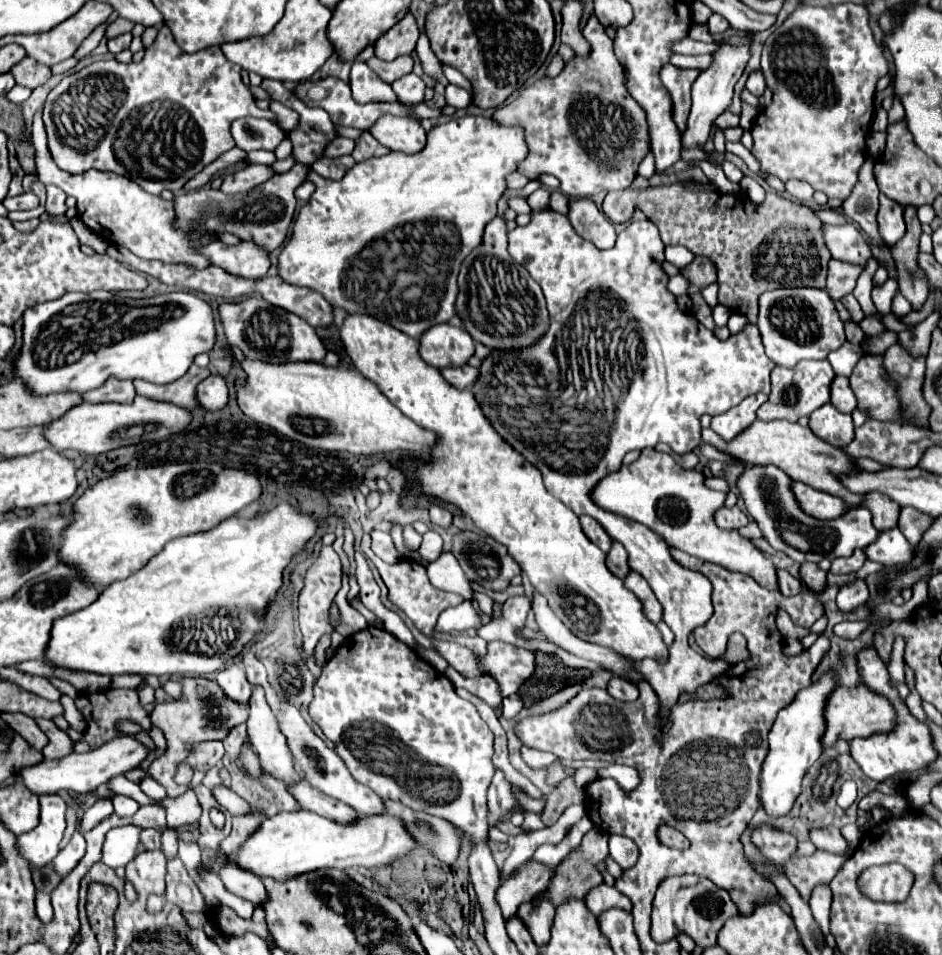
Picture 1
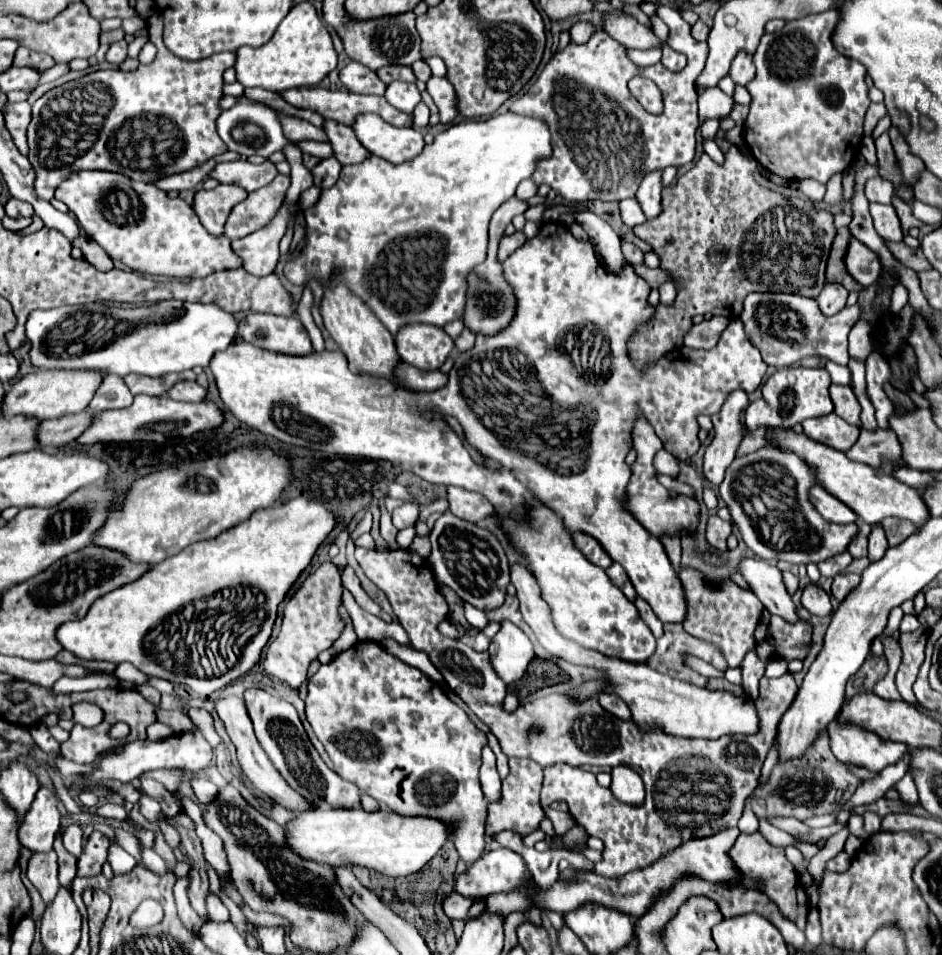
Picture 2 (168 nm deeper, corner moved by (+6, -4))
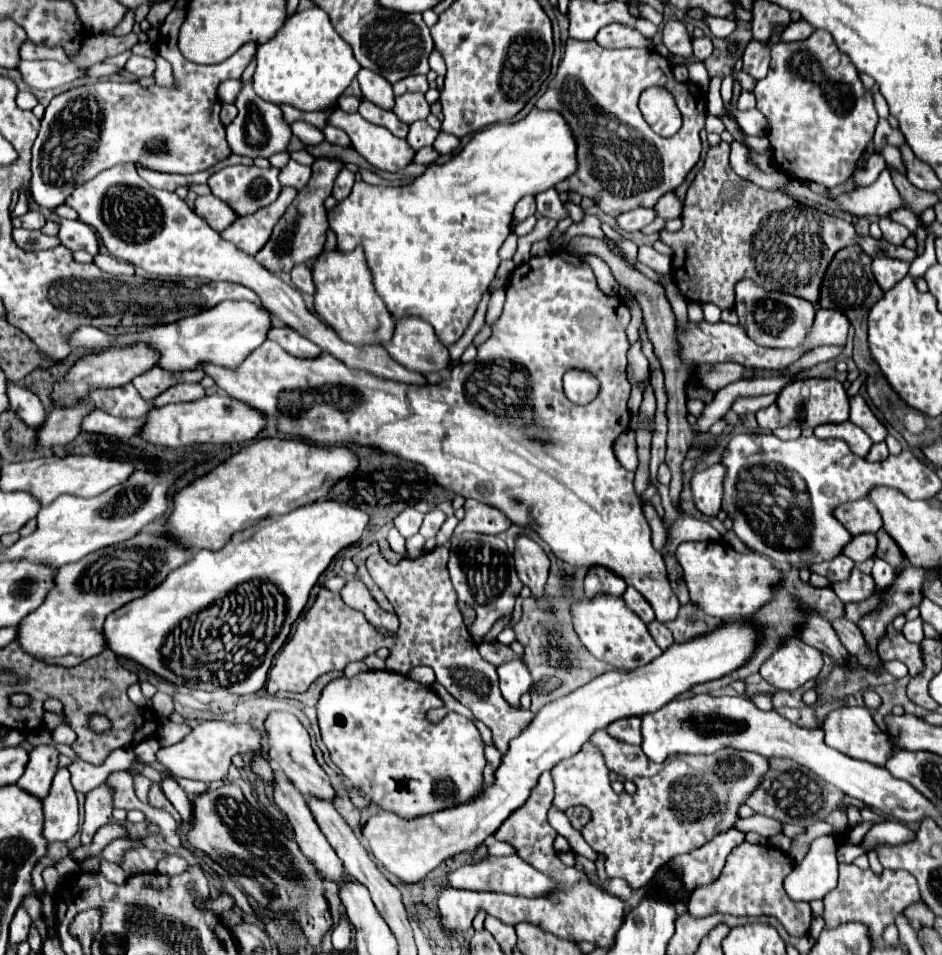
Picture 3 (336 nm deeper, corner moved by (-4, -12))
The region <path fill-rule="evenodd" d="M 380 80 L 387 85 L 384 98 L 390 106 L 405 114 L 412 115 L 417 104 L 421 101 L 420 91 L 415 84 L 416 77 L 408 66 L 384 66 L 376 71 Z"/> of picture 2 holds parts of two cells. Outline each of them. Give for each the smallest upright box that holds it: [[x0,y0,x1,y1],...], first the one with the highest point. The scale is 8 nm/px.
[[376,66,416,85],[384,81,422,115]]

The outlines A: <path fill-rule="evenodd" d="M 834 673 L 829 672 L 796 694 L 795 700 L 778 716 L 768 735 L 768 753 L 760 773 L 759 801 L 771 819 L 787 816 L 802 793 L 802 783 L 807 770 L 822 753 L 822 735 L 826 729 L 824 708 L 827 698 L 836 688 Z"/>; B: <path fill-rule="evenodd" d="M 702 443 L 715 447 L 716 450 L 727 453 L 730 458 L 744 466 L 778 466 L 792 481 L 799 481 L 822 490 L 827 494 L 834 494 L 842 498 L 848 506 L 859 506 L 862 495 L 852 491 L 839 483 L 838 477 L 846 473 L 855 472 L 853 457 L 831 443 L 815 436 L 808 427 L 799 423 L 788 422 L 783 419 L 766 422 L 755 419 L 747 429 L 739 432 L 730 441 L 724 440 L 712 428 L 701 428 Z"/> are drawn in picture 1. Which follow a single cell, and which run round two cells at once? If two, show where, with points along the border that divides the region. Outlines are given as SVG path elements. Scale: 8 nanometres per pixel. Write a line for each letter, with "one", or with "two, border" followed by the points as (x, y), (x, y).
A: one
B: one

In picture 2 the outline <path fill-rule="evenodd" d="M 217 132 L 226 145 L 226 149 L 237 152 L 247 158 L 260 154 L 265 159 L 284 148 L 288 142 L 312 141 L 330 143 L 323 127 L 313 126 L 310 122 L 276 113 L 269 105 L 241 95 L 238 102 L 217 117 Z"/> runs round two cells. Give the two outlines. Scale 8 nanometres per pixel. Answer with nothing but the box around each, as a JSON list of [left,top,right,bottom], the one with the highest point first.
[[216,95,288,159],[278,113,330,143]]

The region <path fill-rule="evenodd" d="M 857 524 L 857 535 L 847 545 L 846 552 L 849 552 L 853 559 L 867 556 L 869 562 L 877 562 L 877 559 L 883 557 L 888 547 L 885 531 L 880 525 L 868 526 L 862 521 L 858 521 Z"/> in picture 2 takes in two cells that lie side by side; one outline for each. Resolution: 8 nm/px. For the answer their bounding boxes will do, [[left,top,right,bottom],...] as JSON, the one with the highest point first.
[[846,521,872,559],[867,525,888,562]]

